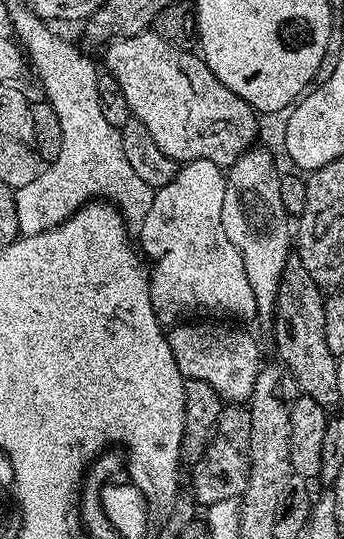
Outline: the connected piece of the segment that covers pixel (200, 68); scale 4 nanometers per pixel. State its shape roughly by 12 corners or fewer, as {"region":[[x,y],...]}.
{"region":[[104,49],[130,113],[178,162],[233,164],[258,113],[196,51]]}

